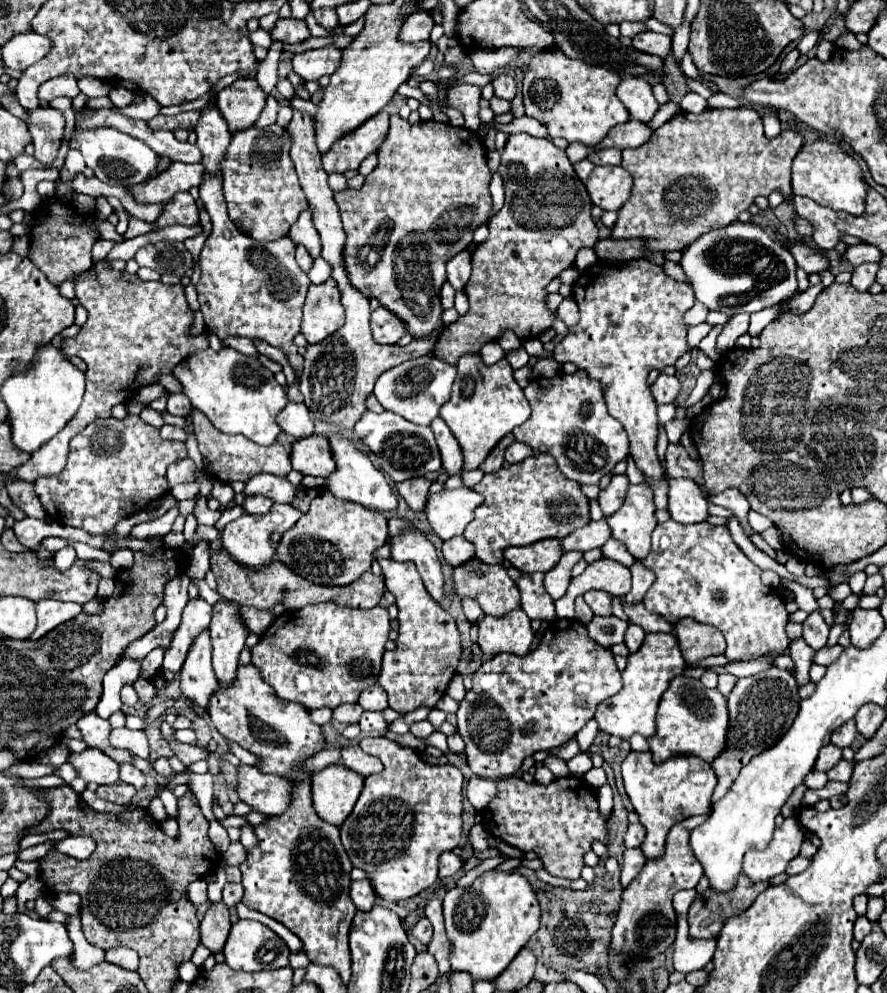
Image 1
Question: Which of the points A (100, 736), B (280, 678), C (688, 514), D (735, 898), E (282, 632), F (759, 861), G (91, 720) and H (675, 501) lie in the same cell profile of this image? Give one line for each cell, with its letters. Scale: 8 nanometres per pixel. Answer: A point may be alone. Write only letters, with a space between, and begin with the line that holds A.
A G
B E
C H
D
F

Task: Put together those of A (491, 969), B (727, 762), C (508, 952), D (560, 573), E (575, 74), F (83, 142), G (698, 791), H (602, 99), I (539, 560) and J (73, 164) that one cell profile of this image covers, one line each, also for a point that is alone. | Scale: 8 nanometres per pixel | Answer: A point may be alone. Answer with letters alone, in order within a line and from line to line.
A C
B
D
E H
F
G
I
J

